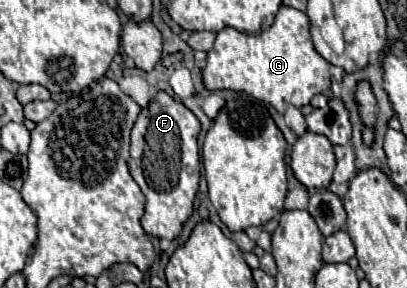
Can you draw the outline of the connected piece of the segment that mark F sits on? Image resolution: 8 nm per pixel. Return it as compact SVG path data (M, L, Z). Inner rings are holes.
M158 92L156 98L146 108L142 108L132 128L128 170L146 196L142 228L148 236L174 240L180 236L186 220L192 216L194 196L198 192L200 180L198 134L198 118L182 102L176 102L166 92Z

